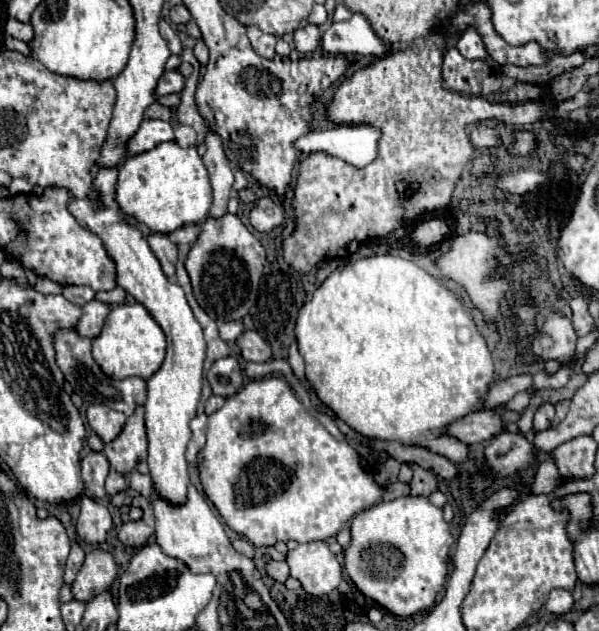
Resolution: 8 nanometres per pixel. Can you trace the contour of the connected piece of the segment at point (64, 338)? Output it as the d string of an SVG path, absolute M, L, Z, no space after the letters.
M59 331L55 335L55 351L57 351L57 365L63 371L65 379L71 383L73 391L77 395L83 397L83 401L87 403L103 403L119 413L125 413L127 417L131 417L131 413L135 411L137 405L143 405L147 399L147 383L141 377L129 377L123 379L121 383L113 381L111 377L107 377L101 367L93 361L91 357L91 341L89 339L81 339L77 335L77 331Z

